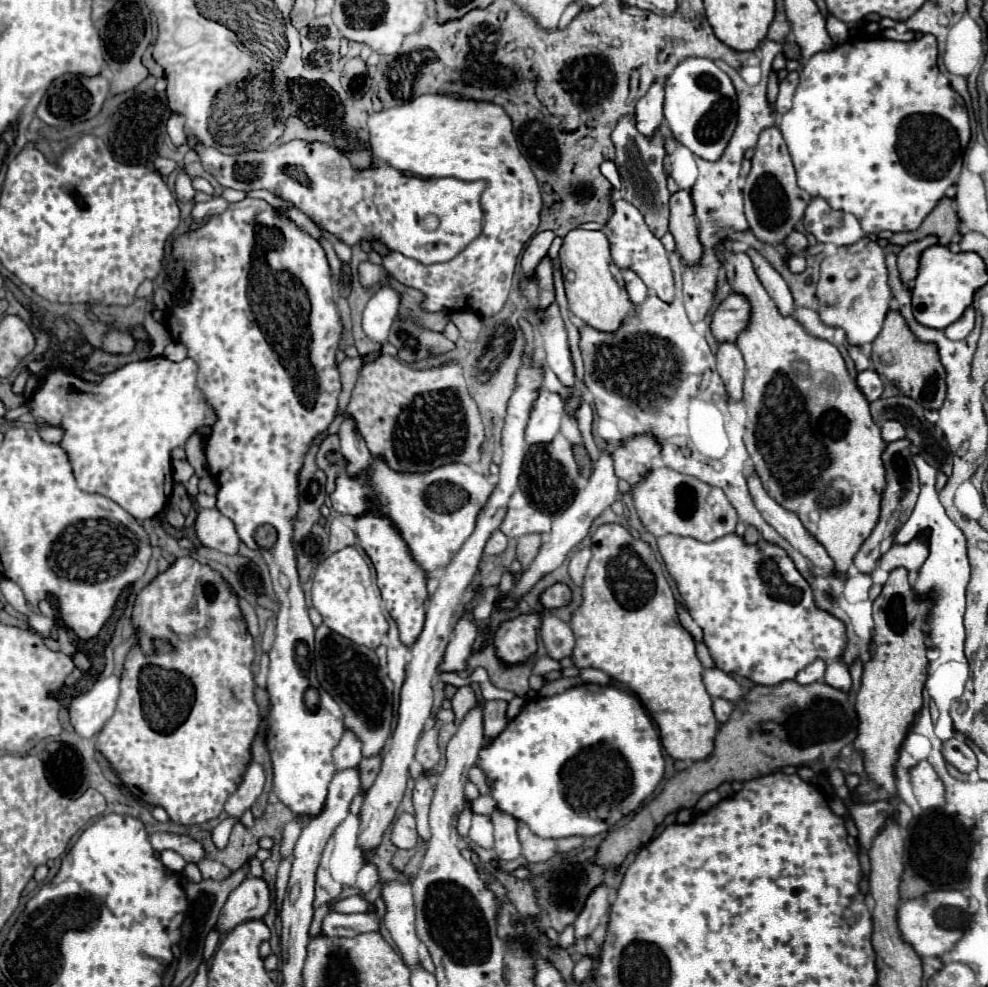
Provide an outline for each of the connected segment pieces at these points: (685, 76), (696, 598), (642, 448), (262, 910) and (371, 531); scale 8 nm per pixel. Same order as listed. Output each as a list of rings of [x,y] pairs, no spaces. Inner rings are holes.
[[[711,59],[681,61],[665,81],[665,121],[673,137],[707,161],[717,161],[737,125],[737,95],[731,79]]]
[[[735,533],[713,543],[701,543],[691,537],[661,535],[657,549],[665,561],[665,569],[675,579],[681,599],[695,623],[703,629],[703,643],[715,665],[725,673],[735,673],[759,685],[777,685],[805,669],[815,659],[839,659],[845,649],[845,625],[821,611],[813,603],[809,583],[799,575],[789,555],[773,545],[745,545]]]
[[[649,433],[627,437],[615,451],[611,451],[617,477],[635,485],[651,471],[651,459],[661,455],[661,443]]]
[[[247,877],[227,899],[221,909],[215,929],[219,933],[229,933],[233,927],[247,919],[261,919],[271,905],[271,895],[267,883],[262,878]]]
[[[365,513],[363,517],[357,517],[355,527],[359,545],[365,549],[365,553],[369,555],[369,559],[377,569],[377,585],[383,597],[383,605],[391,615],[391,619],[397,623],[399,639],[405,645],[413,645],[425,623],[425,601],[429,597],[425,589],[425,573],[413,561],[405,541],[401,539],[399,531],[391,525],[389,519],[375,513]]]

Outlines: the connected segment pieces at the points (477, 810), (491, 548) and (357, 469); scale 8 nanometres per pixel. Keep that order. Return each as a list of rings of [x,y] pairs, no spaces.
[[[480,795],[471,802],[472,812],[475,814],[491,815],[496,806],[495,800],[490,795]]]
[[[493,531],[493,535],[489,537],[487,545],[485,545],[485,555],[499,555],[503,553],[507,547],[507,537],[503,531]]]
[[[351,417],[343,419],[339,427],[339,439],[341,439],[341,453],[347,459],[347,473],[359,475],[361,471],[367,471],[371,463],[371,453]]]

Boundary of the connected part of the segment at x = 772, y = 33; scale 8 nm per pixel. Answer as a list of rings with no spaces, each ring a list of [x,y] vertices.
[[[779,9],[777,13],[775,13],[775,19],[773,19],[773,23],[769,25],[769,33],[767,33],[767,39],[771,39],[771,41],[785,41],[785,37],[789,35],[789,31],[791,31],[791,27],[789,27],[789,21],[787,21],[787,17],[785,17],[785,11],[783,9]]]

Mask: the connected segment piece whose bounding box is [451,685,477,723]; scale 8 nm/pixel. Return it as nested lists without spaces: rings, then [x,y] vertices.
[[[465,685],[465,687],[459,687],[455,697],[451,699],[453,703],[453,711],[455,711],[455,723],[461,723],[461,719],[465,717],[465,713],[475,705],[477,697],[475,697],[475,691],[473,687]]]

